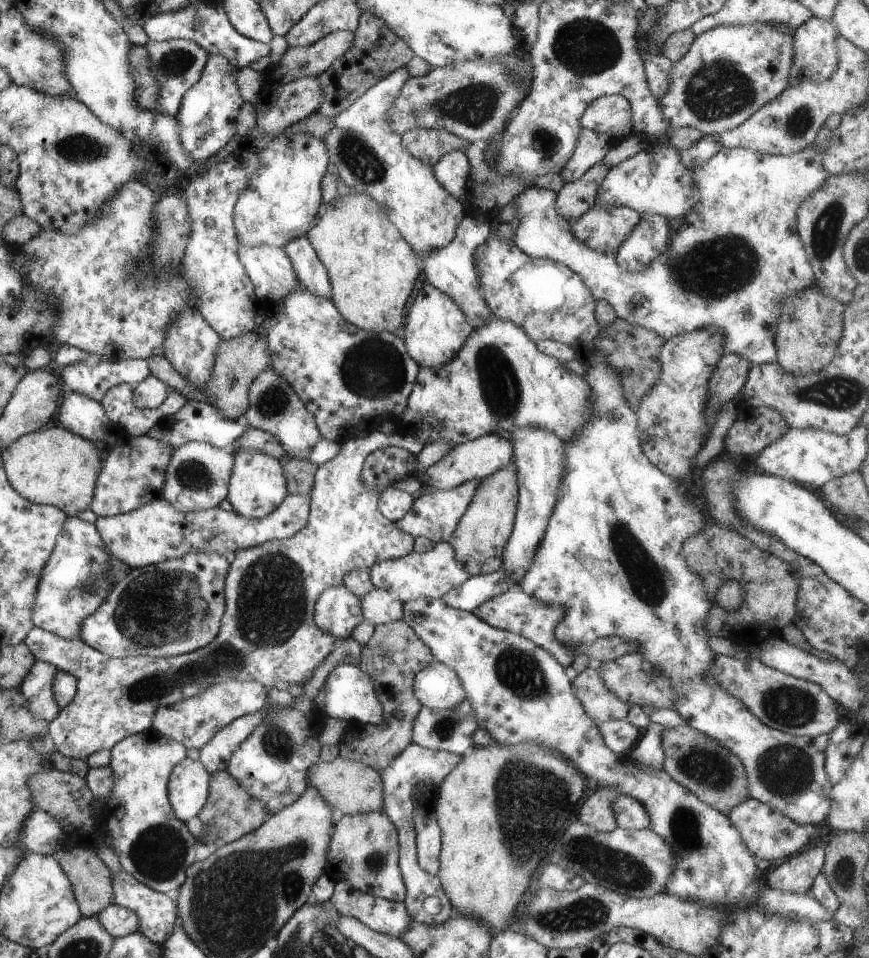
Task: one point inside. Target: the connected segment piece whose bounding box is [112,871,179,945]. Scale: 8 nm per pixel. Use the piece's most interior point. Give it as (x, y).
(157, 914)

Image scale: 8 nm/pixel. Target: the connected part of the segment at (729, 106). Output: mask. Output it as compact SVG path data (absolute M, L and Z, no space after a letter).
M773 23L720 25L703 32L694 39L688 52L679 61L673 61L669 70L668 90L658 100L664 120L676 129L694 127L703 135L722 134L742 124L789 85L792 59L792 33L779 31Z

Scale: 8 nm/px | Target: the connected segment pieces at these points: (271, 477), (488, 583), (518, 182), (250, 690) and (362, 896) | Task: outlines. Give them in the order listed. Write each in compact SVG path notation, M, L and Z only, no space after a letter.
M242 448L231 452L234 454L235 463L231 470L227 500L242 516L253 519L268 516L280 506L289 493L283 466L277 458L257 450Z
M502 564L496 572L468 577L466 582L444 594L442 600L455 609L471 612L480 603L502 594L510 587L520 588L520 581L514 581Z
M485 140L474 141L465 152L468 158L468 163L471 166L471 182L473 183L470 204L477 207L479 214L488 213L491 216L497 215L501 210L510 205L520 194L521 190L532 185L538 185L539 188L546 188L554 191L556 194L566 184L558 172L548 172L542 176L536 176L534 173L522 173L520 176L510 176L510 180L504 178L502 175L492 174L489 164L485 161L485 150L488 143Z
M227 681L209 686L196 696L178 701L167 707L159 706L152 728L165 737L171 738L186 749L201 749L219 730L238 717L261 709L267 704L268 689L258 681Z
M336 881L334 893L329 902L336 907L336 910L345 917L352 917L368 926L369 929L400 938L411 926L411 916L408 914L405 904L389 901L380 897L375 897L356 887L353 887L348 881Z

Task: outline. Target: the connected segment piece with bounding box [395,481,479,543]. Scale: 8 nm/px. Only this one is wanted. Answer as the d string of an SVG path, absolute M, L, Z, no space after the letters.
M468 481L449 491L432 490L429 494L422 494L420 498L414 501L412 508L395 522L396 528L412 535L414 538L424 536L435 543L447 541L472 502L478 485L479 481Z

